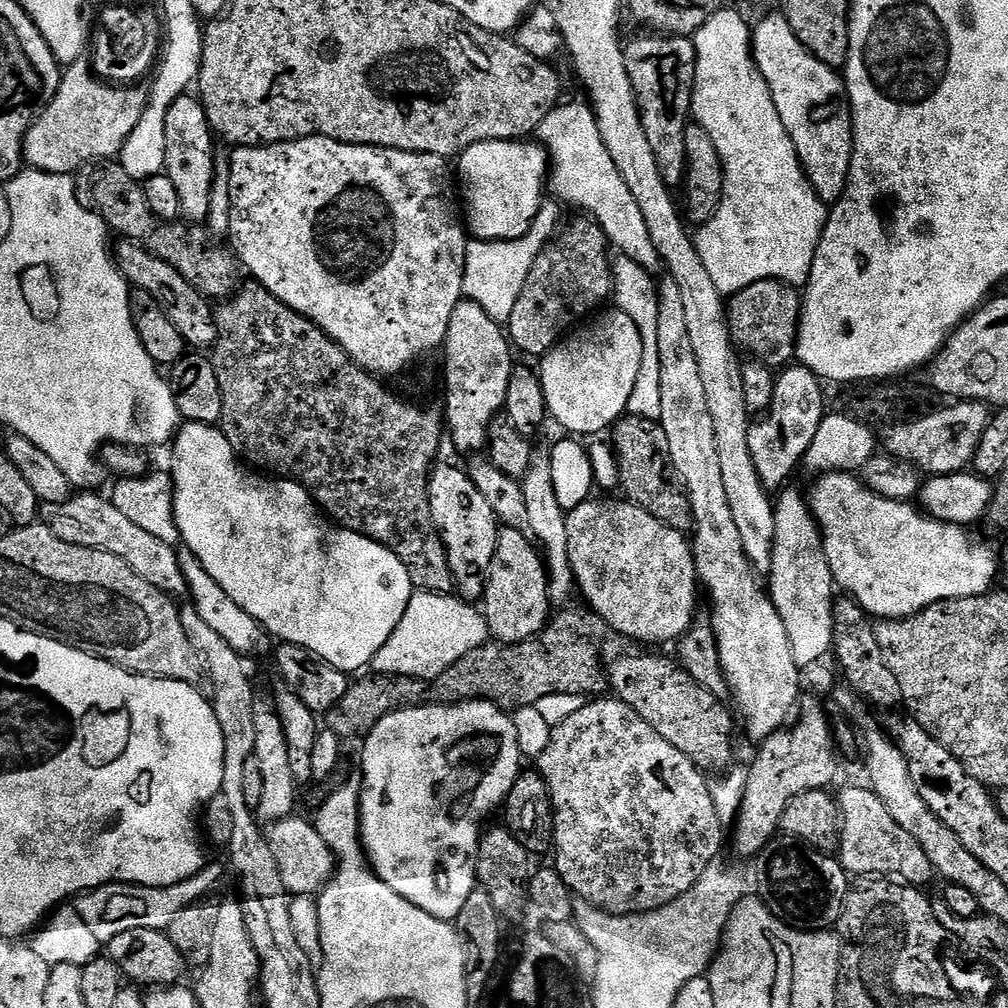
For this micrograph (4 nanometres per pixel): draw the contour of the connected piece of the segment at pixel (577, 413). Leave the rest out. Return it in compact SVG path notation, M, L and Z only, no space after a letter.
M618 310L611 311L600 314L605 316L597 315L589 328L581 327L565 335L538 364L538 375L542 382L542 390L546 394L549 417L553 421L556 419L568 431L565 433L575 434L580 438L592 436L595 432L607 433L616 421L627 413L638 370L642 370L642 334L638 326L634 326L632 319L626 318L626 314Z

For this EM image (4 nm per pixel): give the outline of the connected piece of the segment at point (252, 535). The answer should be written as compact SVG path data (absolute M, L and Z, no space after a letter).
M185 423L177 431L170 451L172 451L170 473L175 488L173 513L176 515L180 539L183 547L197 556L206 573L222 586L222 590L233 599L233 602L237 603L246 614L250 614L254 620L257 620L277 641L302 646L316 656L320 656L330 666L349 674L356 674L367 669L371 665L374 654L378 654L378 650L382 650L386 638L390 638L390 634L394 634L394 626L398 626L398 622L402 622L402 614L406 614L406 606L412 597L414 589L410 582L410 574L403 562L389 548L374 542L370 537L333 523L327 515L322 514L312 495L301 484L295 484L292 480L283 478L269 478L264 474L253 474L238 459L236 451L232 449L230 442L219 427L211 424Z

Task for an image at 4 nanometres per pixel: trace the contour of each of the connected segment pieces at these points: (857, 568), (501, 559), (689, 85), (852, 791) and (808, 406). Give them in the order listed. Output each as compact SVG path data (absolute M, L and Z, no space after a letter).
M829 472L815 482L810 505L823 531L826 560L833 571L835 587L854 598L869 617L902 620L943 600L982 596L993 587L995 554L984 544L972 544L961 525L936 520L911 503L880 497L865 487L859 475L851 472Z
M500 528L494 562L490 566L488 585L484 591L482 611L491 639L502 644L517 644L537 639L548 627L548 569L541 549L533 543L527 531Z
M644 34L641 40L636 40L632 45L624 48L624 57L626 58L626 74L630 74L630 86L636 95L636 105L640 111L642 118L642 130L646 130L646 138L650 142L650 147L654 150L654 158L658 162L658 174L662 174L662 178L667 182L669 188L679 189L680 184L685 183L688 175L688 163L686 162L686 130L692 116L692 95L694 94L694 86L696 85L696 46L695 43L687 36L665 36L663 34Z
M871 787L864 788L844 788L838 792L838 803L840 805L840 843L838 845L838 859L844 871L853 877L864 876L860 878L895 878L908 886L925 886L931 880L934 880L932 863L926 856L926 850L894 822L894 817L886 806L882 806L882 798L878 798L872 793Z
M788 366L776 376L774 398L768 411L763 413L757 422L749 423L748 441L750 442L750 458L754 462L754 470L758 470L758 478L762 486L769 490L780 490L789 482L788 479L801 467L802 461L819 424L826 415L824 408L824 388L819 376L815 376L809 368Z

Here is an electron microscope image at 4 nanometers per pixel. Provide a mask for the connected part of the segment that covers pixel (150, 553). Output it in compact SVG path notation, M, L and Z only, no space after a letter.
M84 490L79 494L69 495L61 504L44 504L42 508L43 523L62 542L70 542L78 546L86 546L94 550L102 550L122 558L138 578L150 582L159 592L173 598L187 597L188 584L179 566L177 549L159 538L154 538L147 531L121 513L107 495L96 496L95 491Z

